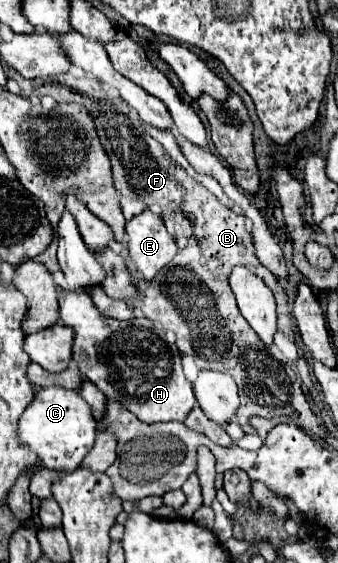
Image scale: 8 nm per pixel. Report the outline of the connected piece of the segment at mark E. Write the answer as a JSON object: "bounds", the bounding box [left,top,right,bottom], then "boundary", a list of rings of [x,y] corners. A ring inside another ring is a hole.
{"bounds":[127,210,178,280],"boundary":[[[143,210],[127,222],[127,244],[129,258],[145,280],[153,280],[178,250],[175,238],[165,230],[163,220],[149,210]]]}

